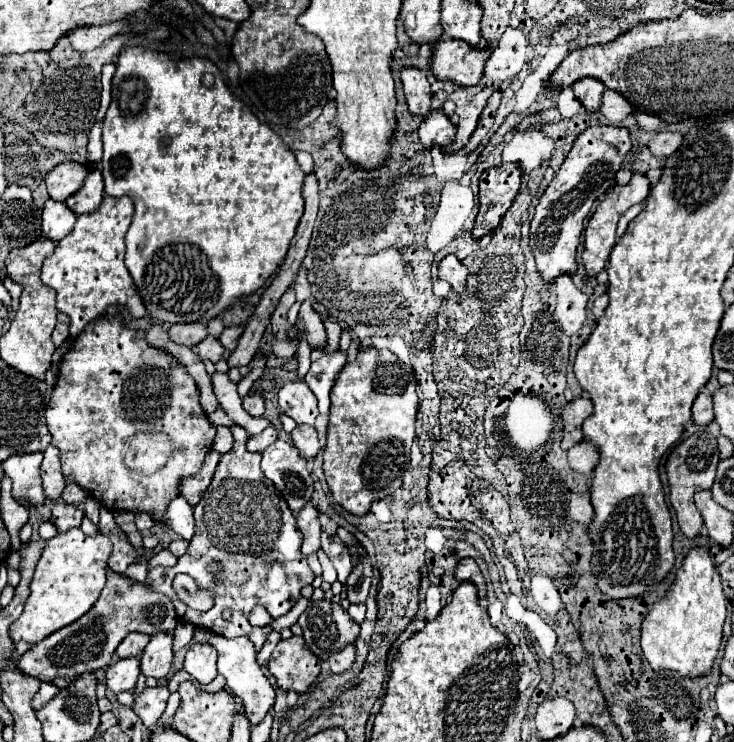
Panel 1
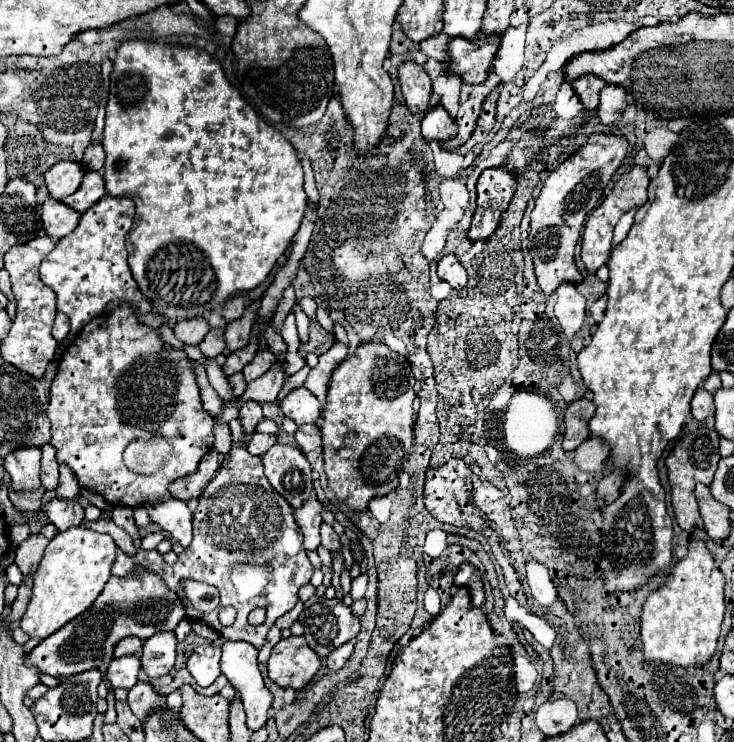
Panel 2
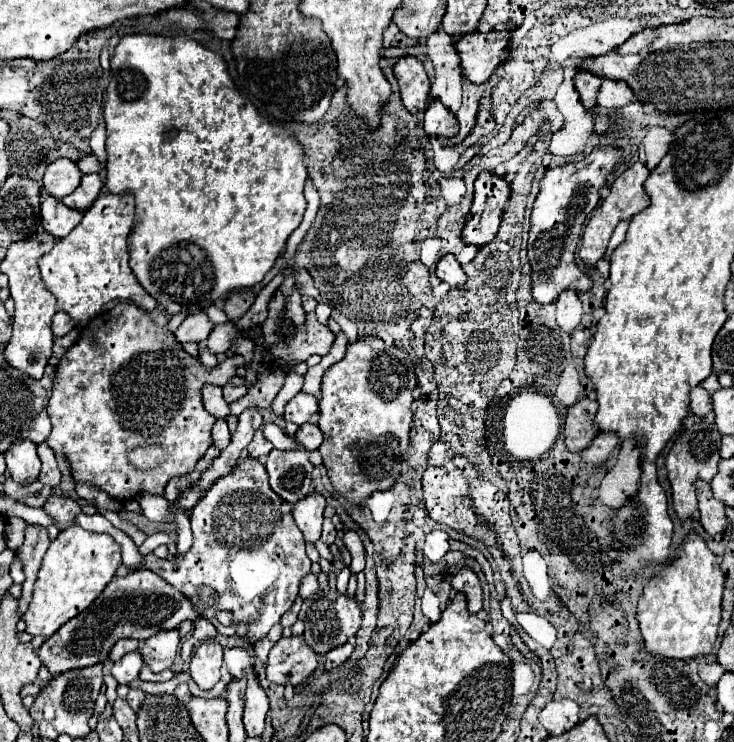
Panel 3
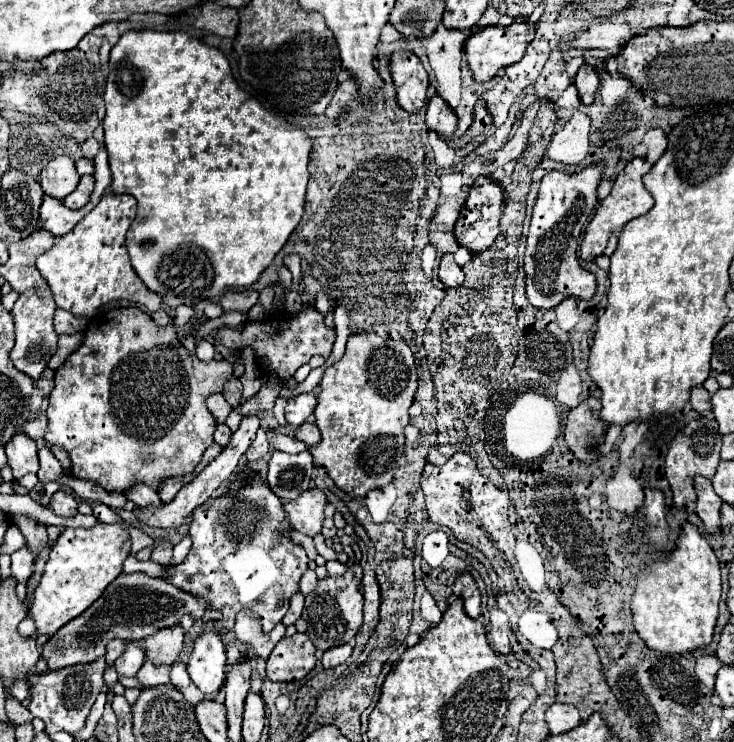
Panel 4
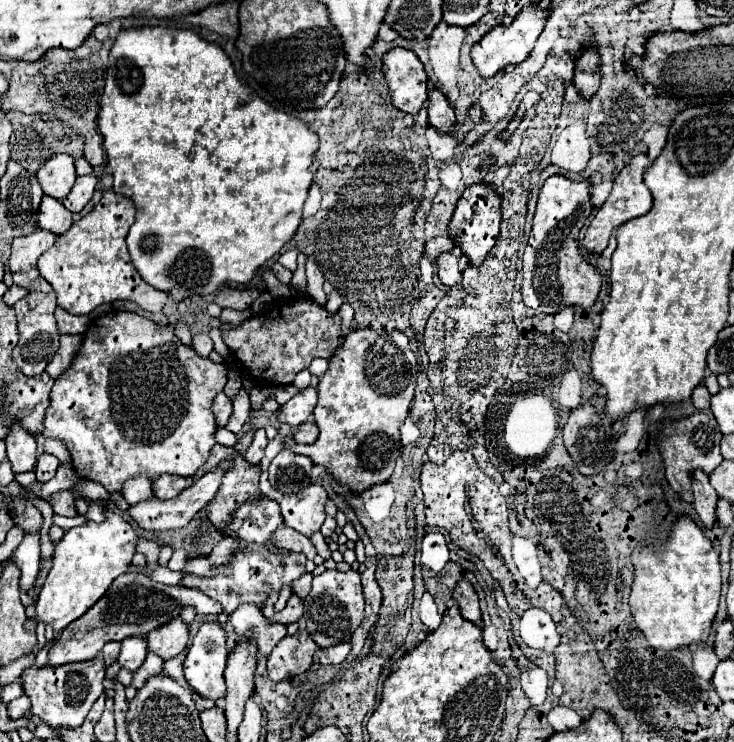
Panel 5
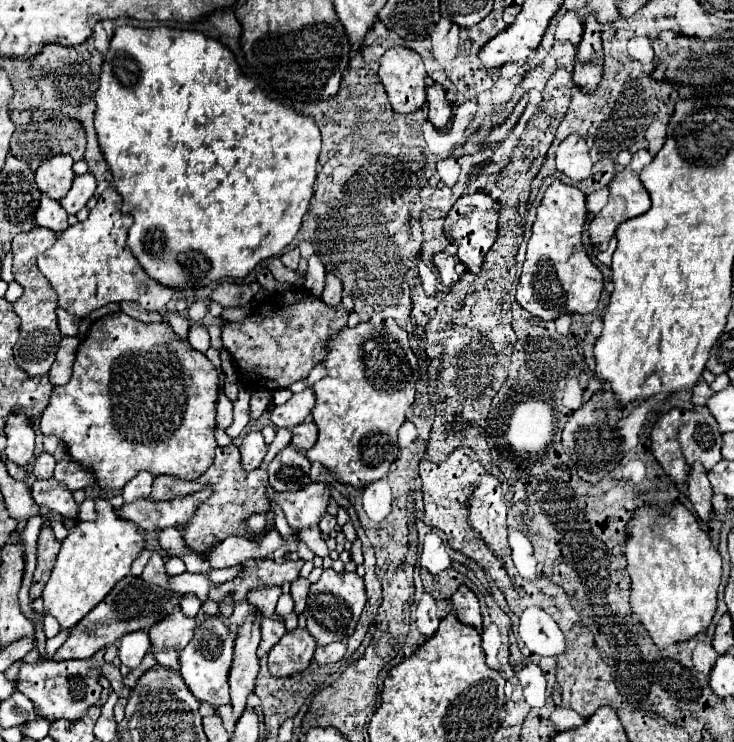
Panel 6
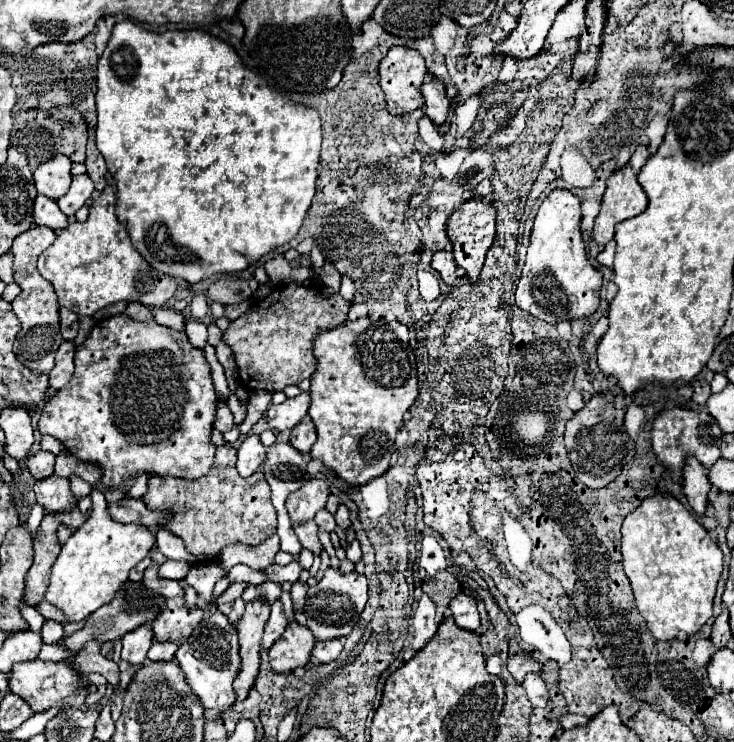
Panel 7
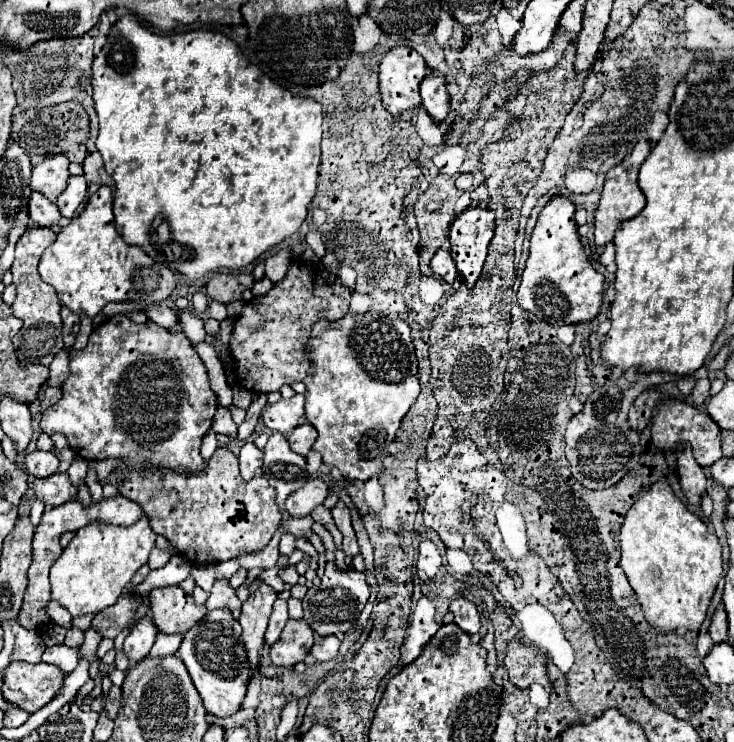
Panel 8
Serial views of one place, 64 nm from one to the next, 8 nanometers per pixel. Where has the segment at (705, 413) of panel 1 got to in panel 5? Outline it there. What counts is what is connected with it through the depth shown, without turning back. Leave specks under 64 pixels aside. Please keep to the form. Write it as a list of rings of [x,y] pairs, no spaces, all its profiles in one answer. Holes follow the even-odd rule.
[[[704,382],[694,388],[694,392],[692,392],[692,402],[694,402],[694,406],[696,406],[698,410],[708,410],[708,408],[710,408],[710,392],[708,392],[708,388],[704,386]]]

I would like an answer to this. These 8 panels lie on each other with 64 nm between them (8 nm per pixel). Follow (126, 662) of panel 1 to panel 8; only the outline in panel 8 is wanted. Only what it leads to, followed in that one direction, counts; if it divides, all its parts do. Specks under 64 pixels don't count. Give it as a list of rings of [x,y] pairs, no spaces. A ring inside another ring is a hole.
[[[144,616],[142,620],[138,620],[138,624],[134,626],[134,630],[128,634],[126,642],[124,642],[124,652],[126,656],[136,662],[136,660],[142,660],[144,656],[148,656],[154,640],[156,640],[156,626],[152,624],[152,618]]]

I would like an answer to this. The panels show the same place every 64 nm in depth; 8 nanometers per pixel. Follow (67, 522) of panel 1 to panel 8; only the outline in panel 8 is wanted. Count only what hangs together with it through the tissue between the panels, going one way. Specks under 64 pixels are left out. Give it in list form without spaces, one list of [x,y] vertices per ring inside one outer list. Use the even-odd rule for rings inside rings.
[[[56,472],[50,478],[40,478],[34,482],[34,492],[48,508],[66,504],[76,498],[76,488],[72,486],[68,474]]]

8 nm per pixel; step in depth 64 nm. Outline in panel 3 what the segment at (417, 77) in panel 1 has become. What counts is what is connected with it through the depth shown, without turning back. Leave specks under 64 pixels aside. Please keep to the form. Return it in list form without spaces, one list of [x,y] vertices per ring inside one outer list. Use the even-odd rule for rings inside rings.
[[[400,56],[394,64],[394,76],[400,86],[400,98],[408,112],[426,110],[430,80],[422,62],[414,56]]]

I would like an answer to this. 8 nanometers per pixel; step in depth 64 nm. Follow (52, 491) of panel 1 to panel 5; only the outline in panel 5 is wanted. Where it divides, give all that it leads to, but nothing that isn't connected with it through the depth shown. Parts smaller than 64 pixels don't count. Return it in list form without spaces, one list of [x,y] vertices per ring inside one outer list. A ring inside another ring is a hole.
[[[40,454],[38,456],[38,462],[36,462],[36,468],[34,468],[34,474],[36,474],[36,480],[38,482],[48,482],[54,474],[56,474],[56,468],[58,468],[58,458],[52,456],[52,454]]]

